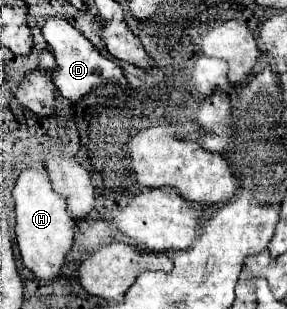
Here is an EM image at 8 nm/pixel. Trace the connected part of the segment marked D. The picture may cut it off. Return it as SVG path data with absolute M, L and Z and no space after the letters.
M47 17L41 23L41 33L45 37L45 41L51 45L53 55L55 55L55 71L49 71L53 85L59 89L59 93L71 101L79 101L81 97L85 97L95 85L109 81L109 83L117 83L123 89L129 87L123 71L107 57L103 57L73 25L69 25L65 19L59 17Z

